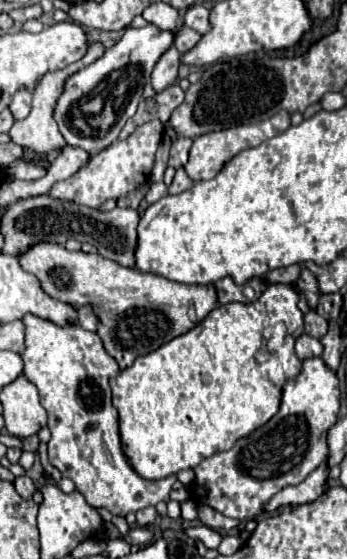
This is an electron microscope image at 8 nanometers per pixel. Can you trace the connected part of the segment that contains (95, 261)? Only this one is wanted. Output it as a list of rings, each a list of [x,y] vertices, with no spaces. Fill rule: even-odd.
[[[37,244],[19,256],[21,268],[35,274],[43,290],[71,308],[89,304],[99,320],[97,334],[103,340],[105,352],[113,356],[121,370],[125,370],[137,356],[157,350],[161,344],[195,328],[217,304],[213,284],[187,286],[171,282],[157,274],[143,274],[133,268],[121,268],[101,254],[69,252],[59,244]]]

